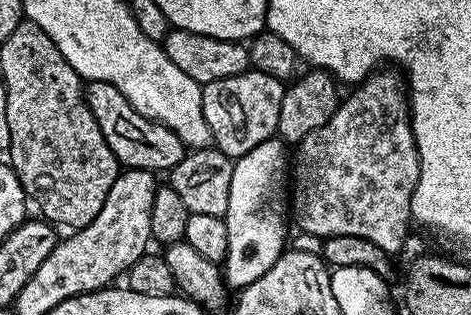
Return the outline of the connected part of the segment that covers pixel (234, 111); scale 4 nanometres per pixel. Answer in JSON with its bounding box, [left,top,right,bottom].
[202,68,285,159]

